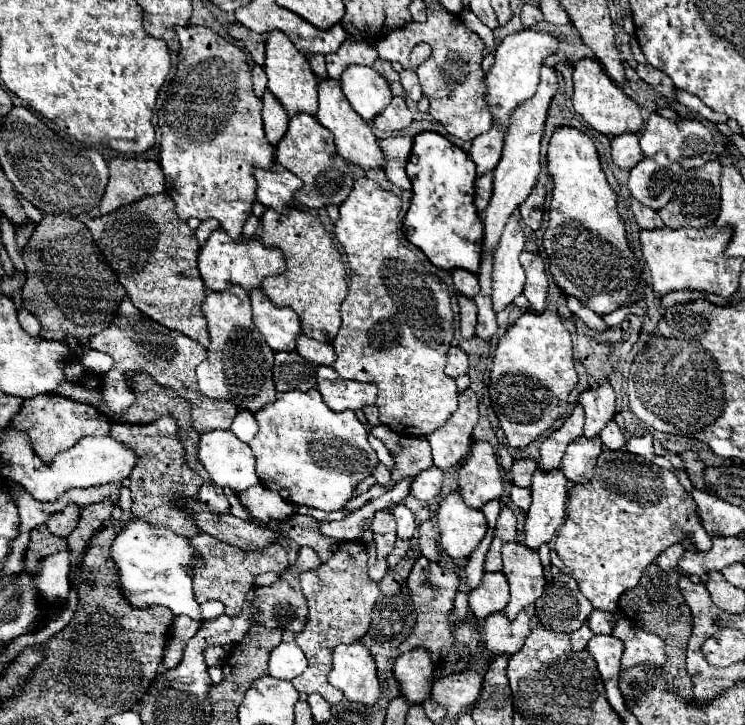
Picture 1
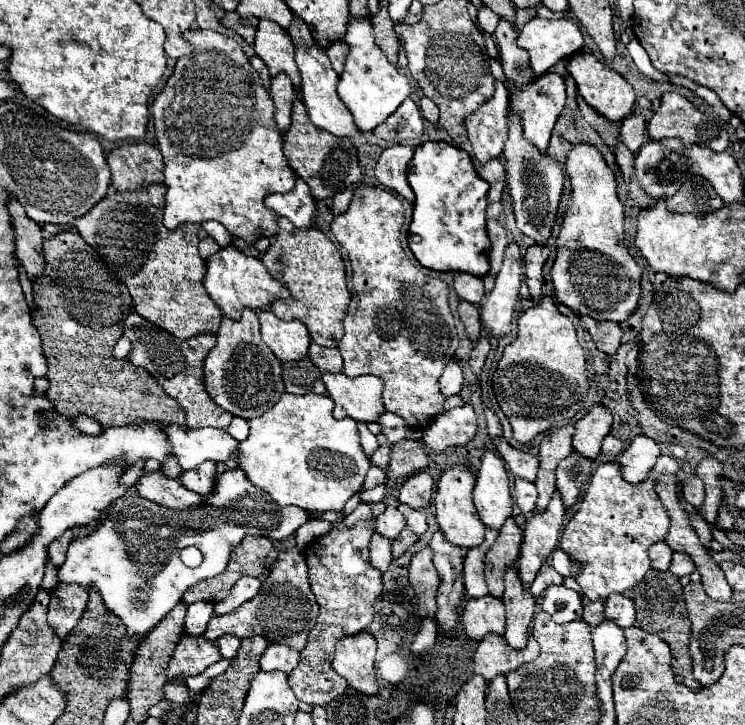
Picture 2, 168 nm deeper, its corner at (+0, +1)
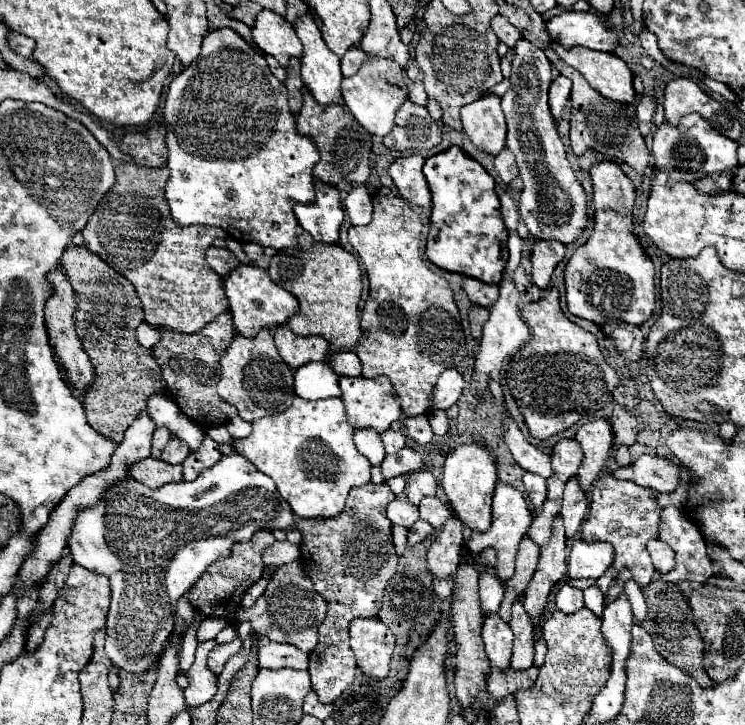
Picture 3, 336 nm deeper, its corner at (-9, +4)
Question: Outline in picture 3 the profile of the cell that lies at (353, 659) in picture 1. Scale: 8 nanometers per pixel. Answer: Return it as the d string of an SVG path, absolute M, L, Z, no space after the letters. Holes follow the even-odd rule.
M356 618L350 622L350 648L358 668L372 680L388 676L394 650L394 634L378 618Z

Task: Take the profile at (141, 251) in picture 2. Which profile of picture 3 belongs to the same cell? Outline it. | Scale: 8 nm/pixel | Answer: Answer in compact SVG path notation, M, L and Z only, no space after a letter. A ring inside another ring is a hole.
M126 162L120 168L116 168L114 188L100 200L96 212L90 216L82 234L86 246L94 254L98 254L104 262L108 262L114 270L118 270L136 286L138 298L144 308L144 320L148 324L190 334L202 330L218 314L228 310L222 278L206 262L206 250L212 246L212 242L216 238L226 238L228 234L216 226L198 226L198 224L188 228L176 226L174 220L170 218L168 202L164 196L164 184L168 182L168 176L170 176L168 168L150 170L144 166L136 166L132 162Z

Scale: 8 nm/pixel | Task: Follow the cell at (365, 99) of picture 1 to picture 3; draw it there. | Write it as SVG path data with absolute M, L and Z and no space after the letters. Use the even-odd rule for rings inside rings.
M364 54L364 62L360 70L342 80L342 96L346 100L346 108L354 114L364 130L374 136L386 136L394 126L394 116L402 102L408 98L408 86L404 80L404 68L390 58L378 58Z

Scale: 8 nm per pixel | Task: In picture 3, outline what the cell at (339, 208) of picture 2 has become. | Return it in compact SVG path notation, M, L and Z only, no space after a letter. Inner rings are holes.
M356 186L348 192L344 200L346 212L350 216L352 224L368 224L372 218L372 204L370 204L370 192L366 186Z

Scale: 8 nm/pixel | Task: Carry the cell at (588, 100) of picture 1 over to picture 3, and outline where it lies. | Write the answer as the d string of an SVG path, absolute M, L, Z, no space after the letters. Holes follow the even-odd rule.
M552 42L552 48L566 64L576 68L602 96L622 104L630 104L636 100L636 92L632 86L634 74L628 64L616 54L586 50L584 46L574 46L566 50L556 42Z

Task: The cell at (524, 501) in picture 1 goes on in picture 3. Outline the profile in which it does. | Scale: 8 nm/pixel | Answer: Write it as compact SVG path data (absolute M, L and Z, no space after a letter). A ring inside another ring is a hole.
M524 472L524 480L522 482L524 482L524 488L526 488L528 500L534 504L536 510L540 510L544 500L546 500L546 480L542 476Z

